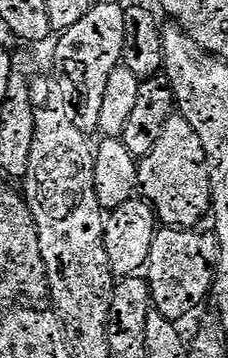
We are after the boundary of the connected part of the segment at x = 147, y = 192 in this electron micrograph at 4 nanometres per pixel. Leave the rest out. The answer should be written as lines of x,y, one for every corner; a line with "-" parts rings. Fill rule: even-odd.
173,113
161,136
154,143
153,151
139,160
136,182
143,198
156,211
156,218
166,227
196,229
212,210
212,171
208,167
202,137
194,133
190,121

